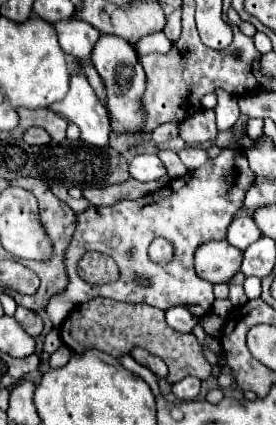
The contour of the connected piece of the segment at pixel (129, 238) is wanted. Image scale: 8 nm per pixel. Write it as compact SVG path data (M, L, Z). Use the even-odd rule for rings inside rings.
M223 149L223 153L213 159L213 163L169 181L165 189L145 197L143 203L125 199L113 207L89 205L85 211L77 213L77 229L65 257L69 285L61 293L53 295L45 309L53 325L59 327L75 305L93 297L109 297L123 303L145 303L159 309L181 305L187 307L187 311L195 317L209 313L215 299L213 285L197 277L193 267L193 253L207 241L219 241L227 237L227 227L239 211L245 191L253 181L255 179L251 177L245 153L239 149ZM155 237L165 237L175 245L175 261L171 261L171 265L155 265L149 261L147 247ZM89 249L107 253L115 259L121 269L121 277L115 283L89 285L77 275L77 261Z

